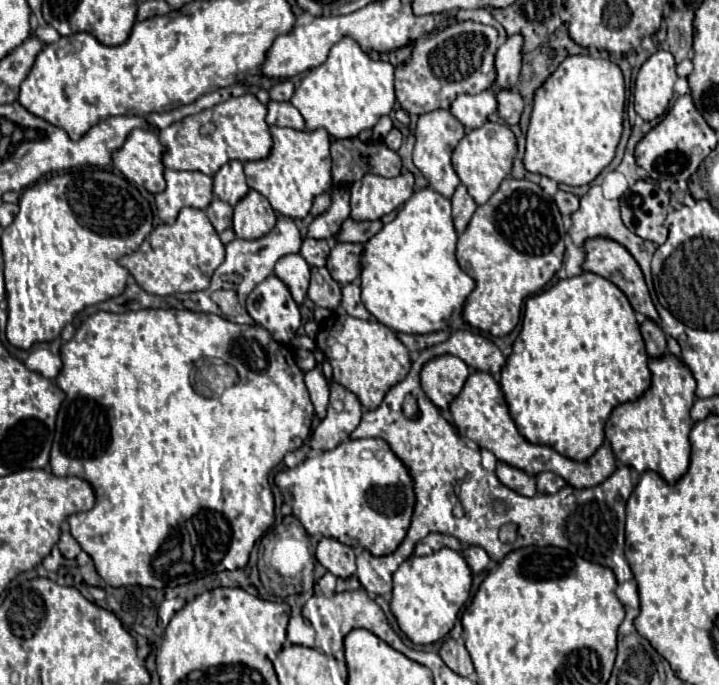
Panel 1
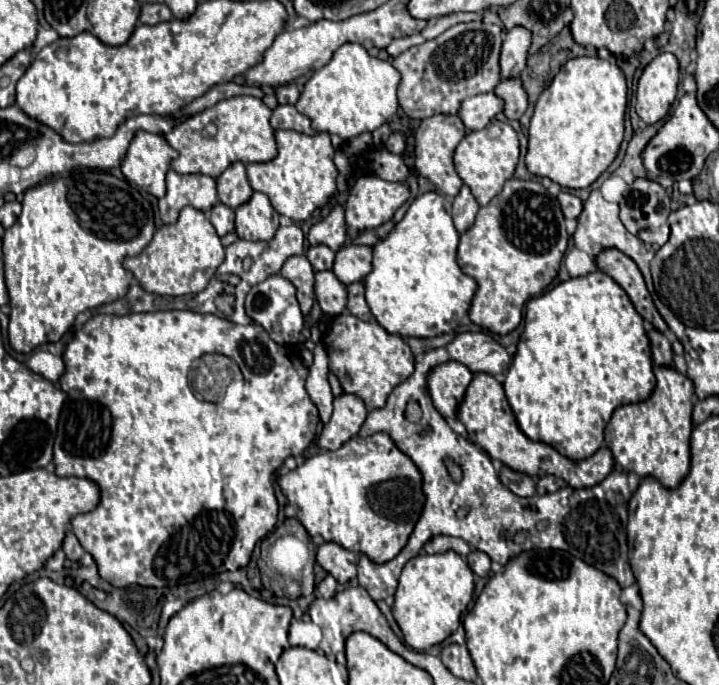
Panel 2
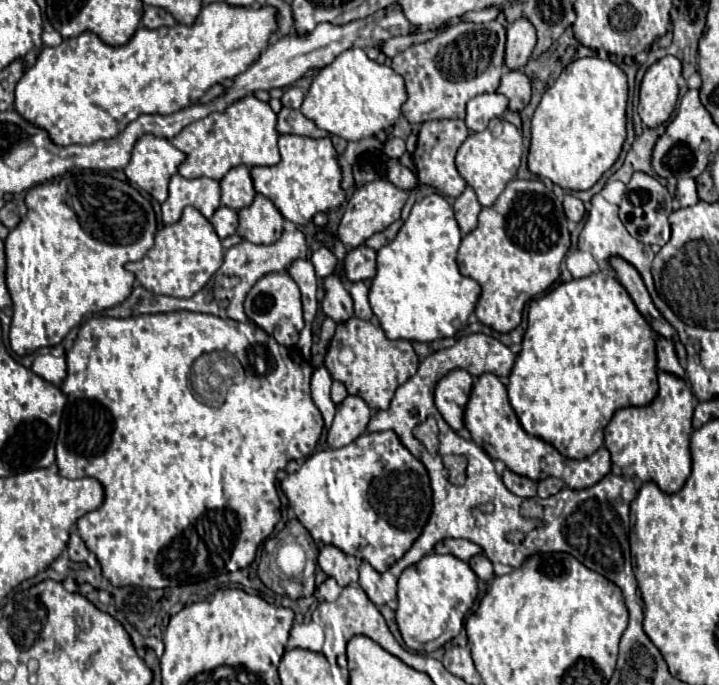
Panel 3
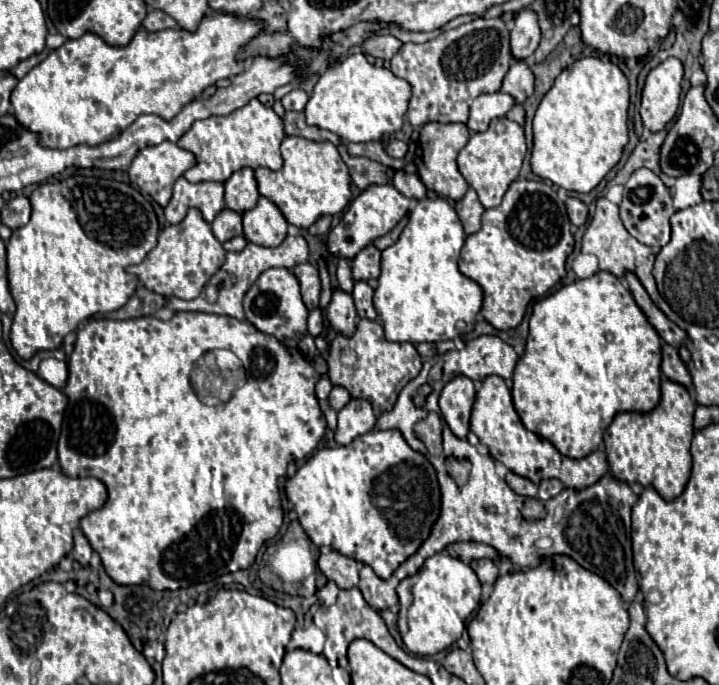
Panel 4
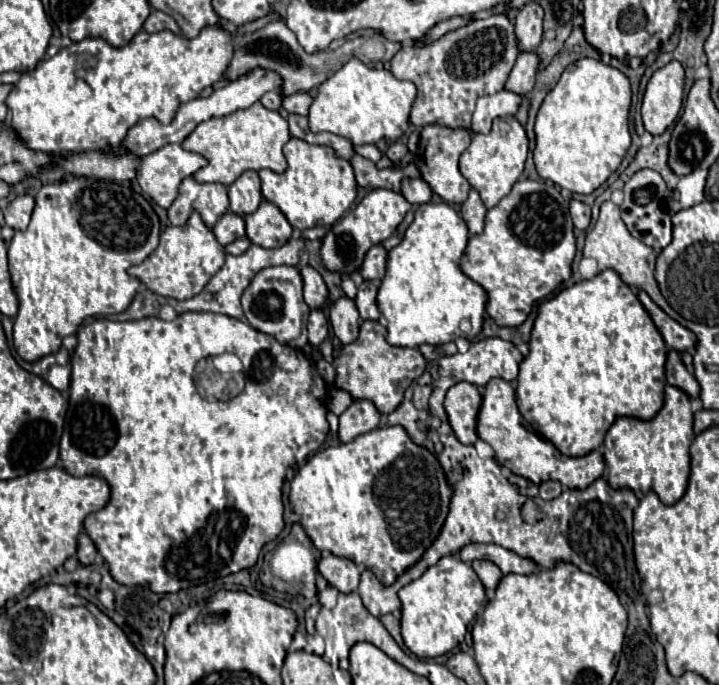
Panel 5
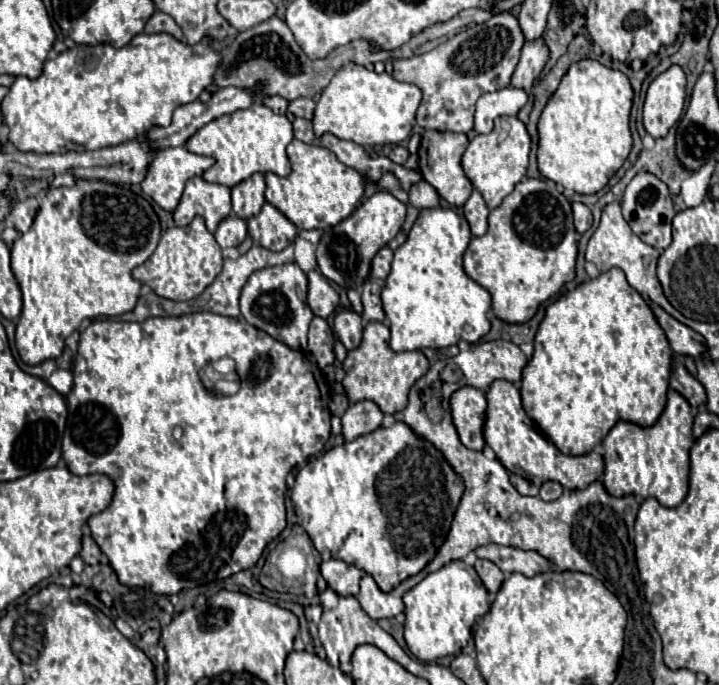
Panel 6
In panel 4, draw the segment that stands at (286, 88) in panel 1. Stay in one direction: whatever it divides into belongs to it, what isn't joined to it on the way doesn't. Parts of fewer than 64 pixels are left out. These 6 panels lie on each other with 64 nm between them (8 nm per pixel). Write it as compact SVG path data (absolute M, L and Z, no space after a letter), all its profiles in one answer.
M296 88L296 90L292 90L290 94L286 94L286 96L282 98L282 104L284 104L284 108L286 108L286 110L304 112L304 106L308 104L308 94L306 94L304 90Z

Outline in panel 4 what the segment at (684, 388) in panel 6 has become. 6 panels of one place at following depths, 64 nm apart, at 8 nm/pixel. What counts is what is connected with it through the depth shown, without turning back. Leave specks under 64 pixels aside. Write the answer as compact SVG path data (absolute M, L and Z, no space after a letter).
M664 344L662 352L664 352L664 354L662 354L662 374L664 374L668 380L678 382L678 384L682 384L682 386L686 386L686 388L690 390L690 388L692 388L692 376L690 376L690 372L686 370L684 362L680 360L678 348Z

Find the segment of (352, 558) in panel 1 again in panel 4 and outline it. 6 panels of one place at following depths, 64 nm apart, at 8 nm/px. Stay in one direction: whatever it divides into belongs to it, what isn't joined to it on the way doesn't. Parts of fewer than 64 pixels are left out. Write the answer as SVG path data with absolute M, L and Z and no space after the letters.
M324 550L322 552L322 556L318 560L318 568L328 580L336 582L336 586L342 588L342 590L354 588L358 584L360 562L356 562L348 556L342 556L334 550Z

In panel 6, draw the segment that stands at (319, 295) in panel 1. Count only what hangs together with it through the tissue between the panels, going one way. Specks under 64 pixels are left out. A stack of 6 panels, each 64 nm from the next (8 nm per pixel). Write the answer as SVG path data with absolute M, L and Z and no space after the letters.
M340 310L334 318L334 330L340 338L340 342L346 346L346 350L354 350L362 342L362 318L352 310Z

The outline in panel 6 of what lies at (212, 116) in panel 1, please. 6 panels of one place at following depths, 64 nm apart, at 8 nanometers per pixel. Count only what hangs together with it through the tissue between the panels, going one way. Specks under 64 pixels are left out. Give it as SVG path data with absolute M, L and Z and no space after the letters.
M254 102L246 110L236 110L222 118L212 120L210 124L202 126L188 142L188 150L202 156L212 156L216 164L204 172L204 180L216 182L222 186L236 186L242 180L250 178L252 174L268 174L274 172L278 176L288 176L292 172L290 160L286 156L286 146L294 140L292 122L286 116L274 114L262 102Z

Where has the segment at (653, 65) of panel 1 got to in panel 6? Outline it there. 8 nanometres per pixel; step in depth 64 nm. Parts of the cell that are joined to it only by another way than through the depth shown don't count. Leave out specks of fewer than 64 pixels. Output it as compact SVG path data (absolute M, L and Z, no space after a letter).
M670 66L652 80L644 102L644 128L654 138L664 138L680 120L686 100L686 74L680 66Z

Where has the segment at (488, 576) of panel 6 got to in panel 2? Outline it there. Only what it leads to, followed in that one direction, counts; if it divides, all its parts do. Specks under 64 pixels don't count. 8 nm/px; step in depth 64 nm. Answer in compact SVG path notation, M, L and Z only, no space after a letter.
M474 550L472 554L466 556L466 560L468 560L468 566L474 570L474 574L478 574L478 576L490 576L492 574L490 558L484 552Z

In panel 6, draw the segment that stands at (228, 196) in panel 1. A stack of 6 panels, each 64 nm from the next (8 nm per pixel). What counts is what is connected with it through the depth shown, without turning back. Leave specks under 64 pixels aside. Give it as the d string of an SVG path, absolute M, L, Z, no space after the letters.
M254 174L252 178L236 184L232 188L232 212L242 220L250 220L252 216L256 216L266 202L264 190L264 174Z

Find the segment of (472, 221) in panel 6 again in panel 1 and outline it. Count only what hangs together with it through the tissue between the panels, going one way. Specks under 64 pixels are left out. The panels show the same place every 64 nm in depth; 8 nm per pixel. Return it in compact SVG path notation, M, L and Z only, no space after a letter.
M460 184L452 196L452 218L454 218L454 226L456 232L462 234L466 230L466 226L472 220L472 214L476 212L478 204L474 202L474 198L468 194L468 190Z

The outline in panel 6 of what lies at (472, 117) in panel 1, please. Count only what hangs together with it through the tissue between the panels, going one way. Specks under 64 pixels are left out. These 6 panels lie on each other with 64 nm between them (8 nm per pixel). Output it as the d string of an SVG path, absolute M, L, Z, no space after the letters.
M506 86L492 94L484 94L476 102L474 130L478 134L488 134L494 128L494 120L498 116L516 116L520 108L528 102L528 94L522 88Z

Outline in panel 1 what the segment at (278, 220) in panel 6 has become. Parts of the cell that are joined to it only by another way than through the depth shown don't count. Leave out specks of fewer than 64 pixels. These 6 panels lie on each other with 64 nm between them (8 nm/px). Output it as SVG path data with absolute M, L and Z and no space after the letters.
M250 190L234 206L234 232L238 238L262 238L278 222L278 214L270 202L256 190Z

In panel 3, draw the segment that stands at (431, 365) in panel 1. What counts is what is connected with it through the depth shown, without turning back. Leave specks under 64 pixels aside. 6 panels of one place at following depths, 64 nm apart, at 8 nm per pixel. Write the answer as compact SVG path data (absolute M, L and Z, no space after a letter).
M452 370L436 384L436 408L454 432L464 428L464 410L470 400L472 386L474 378L466 370Z

